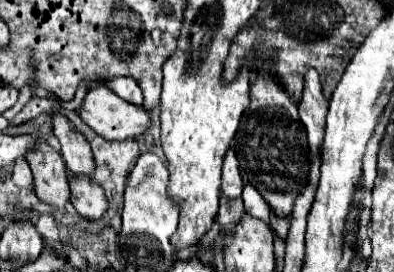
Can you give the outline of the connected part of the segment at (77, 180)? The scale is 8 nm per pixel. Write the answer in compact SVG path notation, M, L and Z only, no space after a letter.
M69 173L67 177L71 187L71 203L77 213L89 219L99 219L107 211L103 189L91 177L77 177L73 173Z

